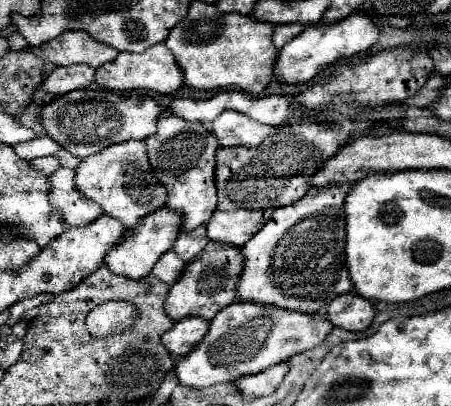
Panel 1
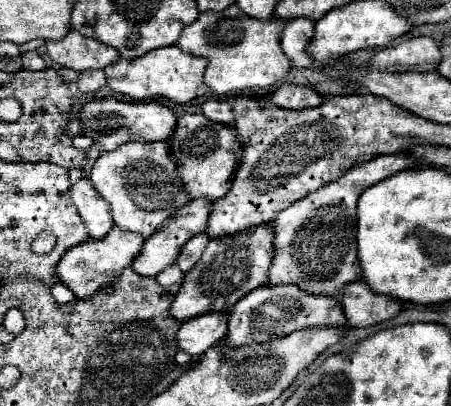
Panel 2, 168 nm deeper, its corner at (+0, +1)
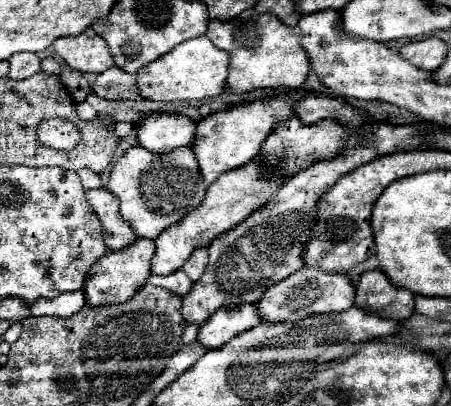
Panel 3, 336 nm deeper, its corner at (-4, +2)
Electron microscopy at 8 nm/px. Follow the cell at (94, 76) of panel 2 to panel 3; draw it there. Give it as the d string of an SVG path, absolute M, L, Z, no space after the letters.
M112 66L98 74L94 82L94 94L106 100L142 100L140 88L134 74L124 74L124 70Z

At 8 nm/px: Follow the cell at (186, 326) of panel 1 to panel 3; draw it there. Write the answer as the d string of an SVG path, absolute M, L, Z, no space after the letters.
M256 304L252 306L230 306L228 310L218 310L200 326L198 338L206 348L218 348L230 342L234 336L258 326L262 322Z

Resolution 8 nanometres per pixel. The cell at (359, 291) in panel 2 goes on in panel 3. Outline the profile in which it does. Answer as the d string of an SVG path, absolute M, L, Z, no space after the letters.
M368 270L356 286L356 306L378 312L384 318L401 321L414 312L414 294L406 288L394 288L382 270Z

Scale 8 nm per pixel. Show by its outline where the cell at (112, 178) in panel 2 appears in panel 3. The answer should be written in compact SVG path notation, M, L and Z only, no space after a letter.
M140 146L126 150L110 172L108 190L120 198L120 214L142 238L158 238L162 230L178 224L196 210L206 194L206 182L200 174L192 148L176 148L168 154L152 154Z

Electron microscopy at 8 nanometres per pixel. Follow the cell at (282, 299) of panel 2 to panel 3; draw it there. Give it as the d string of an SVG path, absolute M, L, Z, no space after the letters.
M304 266L286 280L270 286L258 302L258 310L264 322L298 322L310 314L348 310L354 304L354 294L356 288L348 274L328 274L328 270L312 270L312 266Z

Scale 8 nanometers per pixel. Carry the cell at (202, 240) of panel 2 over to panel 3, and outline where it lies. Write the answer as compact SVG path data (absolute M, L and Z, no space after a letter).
M200 248L188 258L188 262L184 264L182 270L188 274L190 280L196 282L196 280L202 278L202 274L206 270L206 264L208 264L208 248Z

